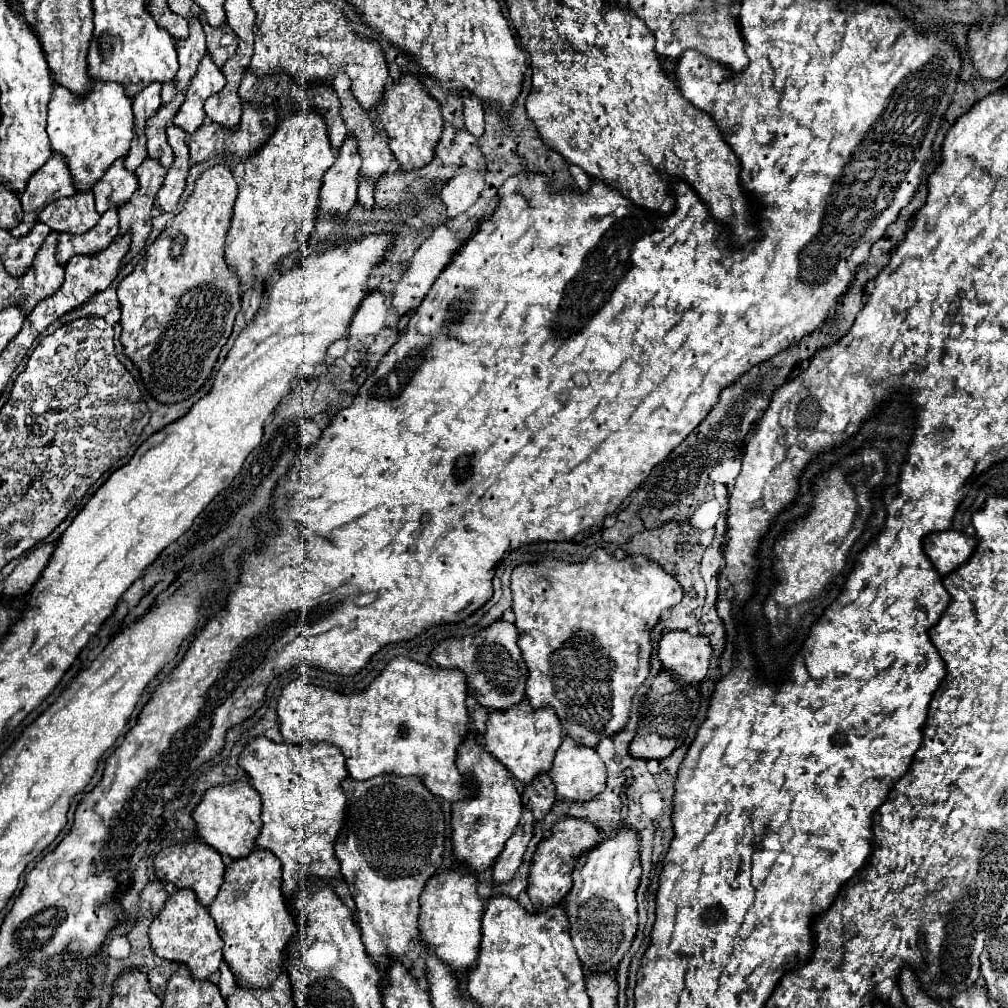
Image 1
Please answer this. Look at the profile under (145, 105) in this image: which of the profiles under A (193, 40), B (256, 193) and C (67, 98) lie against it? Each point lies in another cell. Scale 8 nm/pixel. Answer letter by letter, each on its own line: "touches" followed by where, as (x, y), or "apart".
A: touches (160, 94)
B: apart
C: touches (133, 115)

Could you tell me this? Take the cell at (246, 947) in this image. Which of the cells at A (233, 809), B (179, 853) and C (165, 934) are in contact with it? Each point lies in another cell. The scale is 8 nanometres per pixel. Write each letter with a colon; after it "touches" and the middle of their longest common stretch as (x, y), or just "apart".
A: touches (246, 854)
B: touches (219, 888)
C: touches (217, 931)

